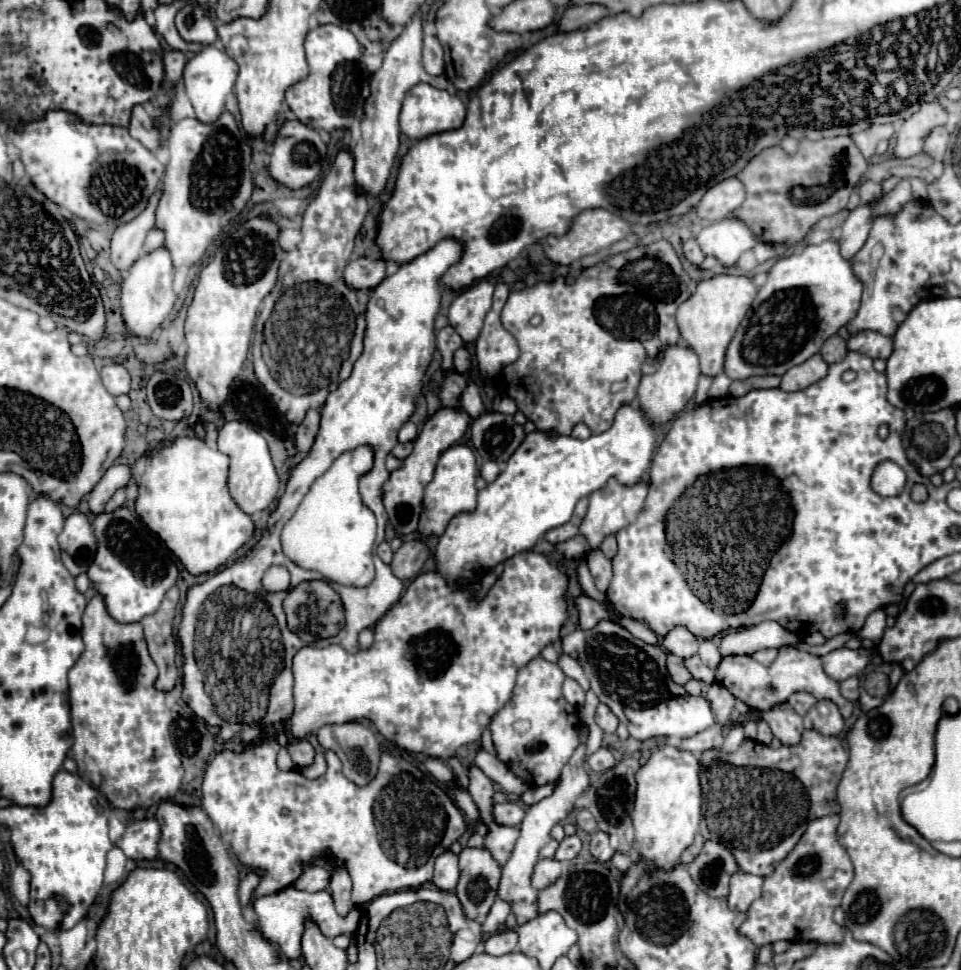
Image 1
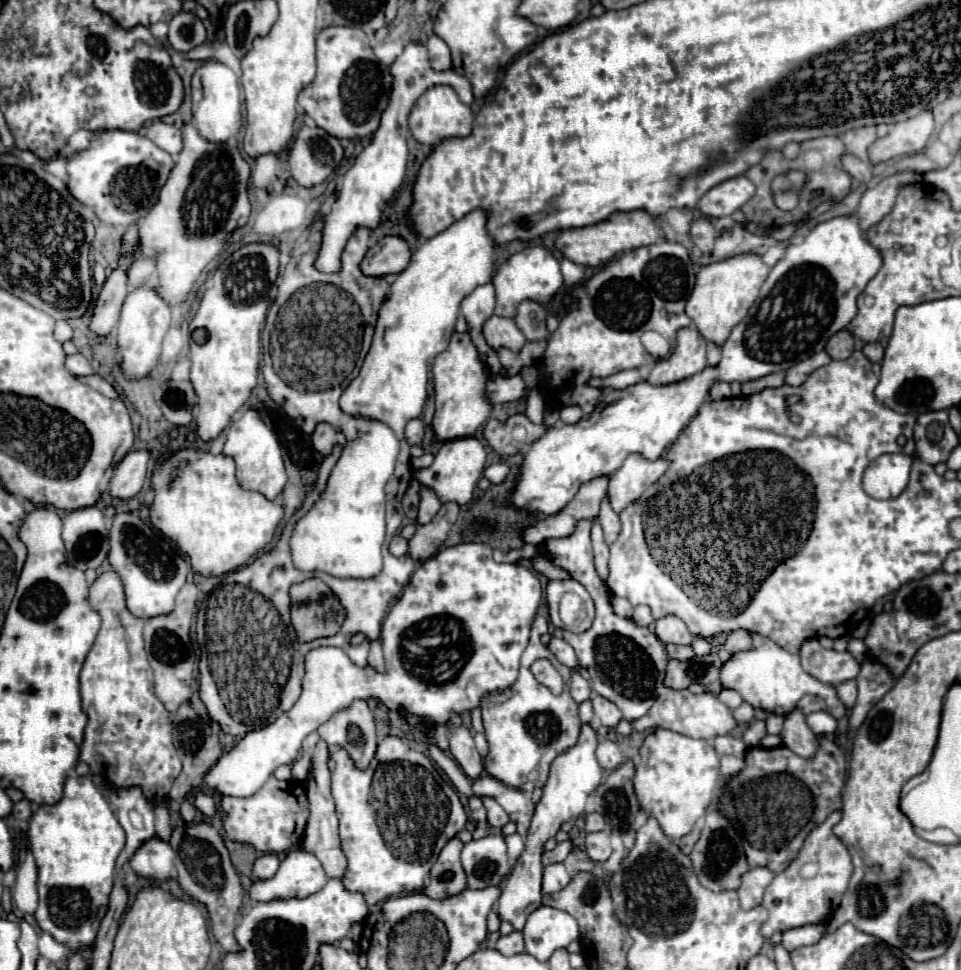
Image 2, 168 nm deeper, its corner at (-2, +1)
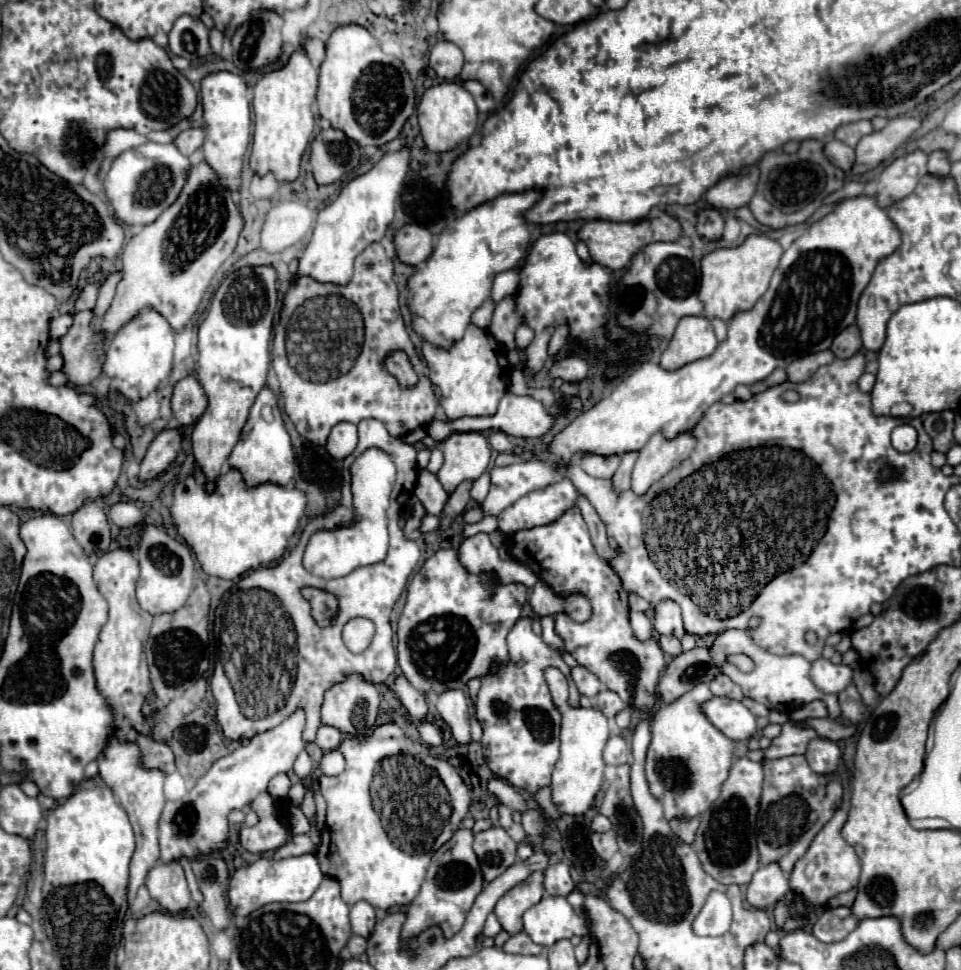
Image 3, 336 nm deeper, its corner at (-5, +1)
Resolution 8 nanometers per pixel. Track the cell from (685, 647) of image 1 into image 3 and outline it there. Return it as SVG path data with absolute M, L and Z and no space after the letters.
M662 601L654 611L656 611L654 629L660 635L674 635L678 639L682 639L686 635L684 625L682 625L680 607L674 601Z

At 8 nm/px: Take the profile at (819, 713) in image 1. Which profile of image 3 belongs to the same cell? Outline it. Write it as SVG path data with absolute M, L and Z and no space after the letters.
M788 719L782 725L782 733L772 739L770 749L766 751L748 751L746 757L752 761L764 761L764 759L778 759L788 755L800 755L806 751L806 745L810 739L814 739L818 733L812 727L800 727L798 721Z

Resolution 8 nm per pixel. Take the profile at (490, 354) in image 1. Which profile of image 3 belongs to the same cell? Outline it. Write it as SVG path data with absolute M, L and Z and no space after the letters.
M522 323L522 325L516 329L516 345L518 345L520 349L528 347L530 341L532 341L532 337L534 337L534 331L532 331L528 325Z

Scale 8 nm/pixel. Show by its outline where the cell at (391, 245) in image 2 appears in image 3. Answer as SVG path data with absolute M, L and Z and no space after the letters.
M404 225L394 235L396 257L412 267L424 263L430 257L432 245L434 245L434 235L420 225Z

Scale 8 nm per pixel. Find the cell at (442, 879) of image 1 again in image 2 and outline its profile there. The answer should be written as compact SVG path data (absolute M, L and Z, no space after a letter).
M453 837L443 847L435 865L431 867L429 883L423 887L423 893L427 897L443 901L449 895L457 895L467 887L467 877L459 859L461 849L463 849L463 843L459 837Z

